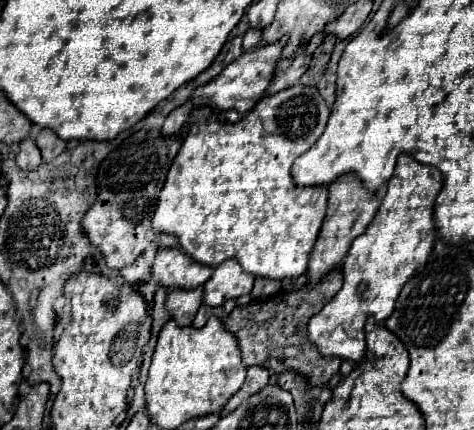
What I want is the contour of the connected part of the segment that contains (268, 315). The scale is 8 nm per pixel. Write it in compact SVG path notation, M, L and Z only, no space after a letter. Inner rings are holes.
M338 266L330 274L326 274L314 288L300 288L290 292L280 292L278 296L266 302L252 302L248 306L238 306L230 318L226 320L226 328L234 332L238 338L244 366L262 366L274 368L274 372L298 372L312 386L324 386L330 378L338 372L340 360L338 358L324 358L314 352L314 346L308 340L308 320L318 314L318 310L342 288L342 268ZM322 300L322 306L320 306Z

